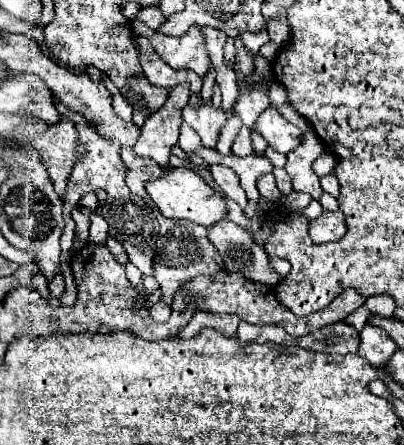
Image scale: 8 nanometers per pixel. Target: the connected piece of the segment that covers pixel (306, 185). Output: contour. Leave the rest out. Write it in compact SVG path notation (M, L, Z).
M308 130L308 132L304 132L302 144L294 152L288 154L288 162L286 162L286 172L292 176L294 190L308 192L314 200L320 200L320 196L324 194L324 190L320 186L320 178L312 170L314 160L322 152L324 152L322 140L316 136L314 130Z

